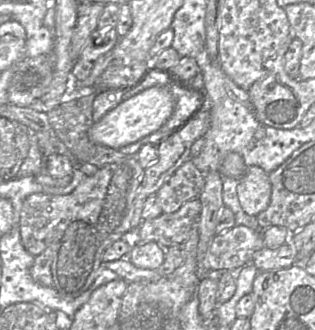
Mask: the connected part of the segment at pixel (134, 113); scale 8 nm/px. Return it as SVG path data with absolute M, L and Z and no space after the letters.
M155 86L122 100L98 122L93 123L88 131L89 139L98 145L119 149L134 143L155 132L170 117L174 109L174 100L169 88Z

